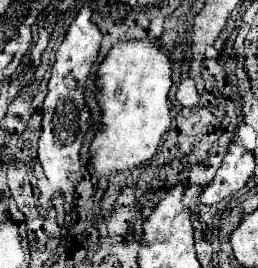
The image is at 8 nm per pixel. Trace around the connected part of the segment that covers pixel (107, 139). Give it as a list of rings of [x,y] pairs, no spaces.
[[[127,39],[109,49],[99,67],[99,105],[103,111],[103,125],[89,151],[99,175],[131,171],[135,165],[157,153],[161,137],[171,125],[171,107],[167,99],[173,85],[171,73],[169,51],[157,41]]]

